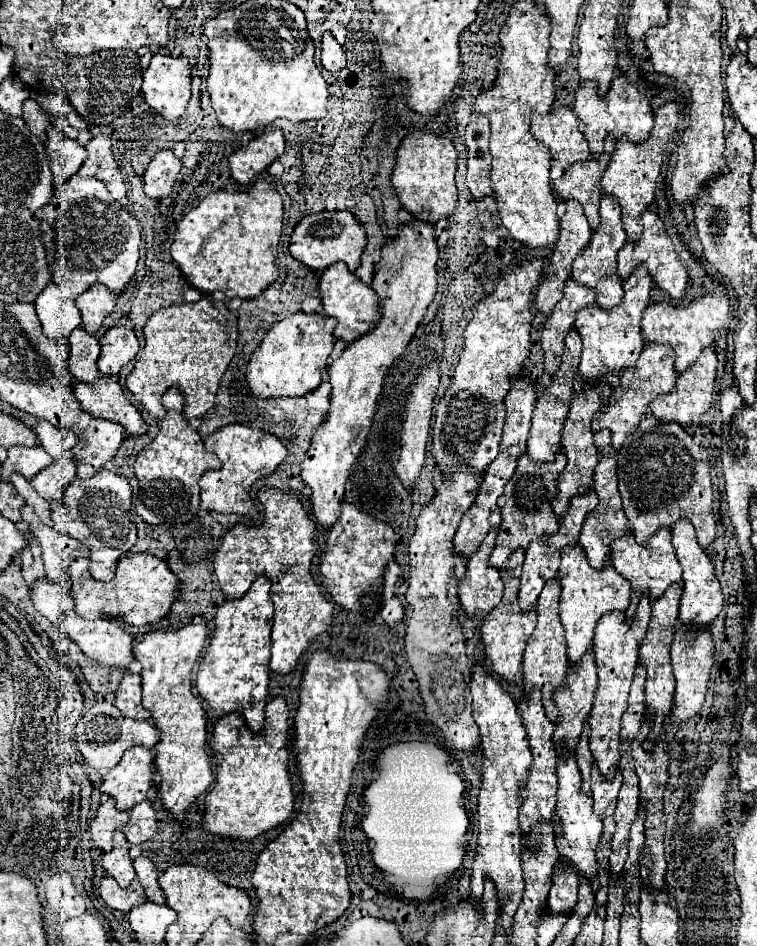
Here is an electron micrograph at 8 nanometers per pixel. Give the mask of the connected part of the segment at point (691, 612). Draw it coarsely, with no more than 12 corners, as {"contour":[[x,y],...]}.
{"contour":[[689,521],[673,527],[683,567],[679,625],[707,629],[723,609],[723,593]]}

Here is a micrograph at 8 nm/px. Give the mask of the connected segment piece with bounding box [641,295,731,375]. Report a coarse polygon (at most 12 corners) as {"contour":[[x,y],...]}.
{"contour":[[727,297],[653,303],[647,343],[671,345],[681,375],[731,321]]}

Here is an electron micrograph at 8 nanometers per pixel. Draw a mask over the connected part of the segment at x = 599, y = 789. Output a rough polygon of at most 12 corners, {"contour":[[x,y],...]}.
{"contour":[[597,767],[591,771],[593,811],[613,817],[621,773],[605,781]]}

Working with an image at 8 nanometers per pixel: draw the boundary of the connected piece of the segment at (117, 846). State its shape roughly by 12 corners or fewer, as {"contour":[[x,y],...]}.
{"contour":[[115,831],[113,849],[103,855],[103,867],[121,887],[135,879],[129,843]]}

